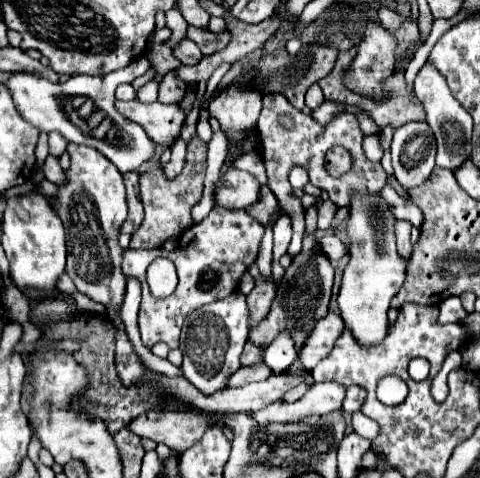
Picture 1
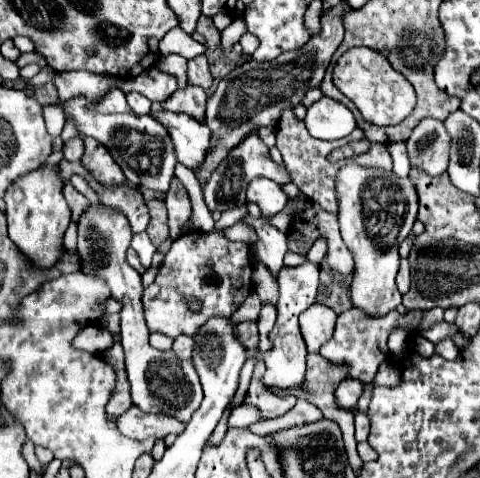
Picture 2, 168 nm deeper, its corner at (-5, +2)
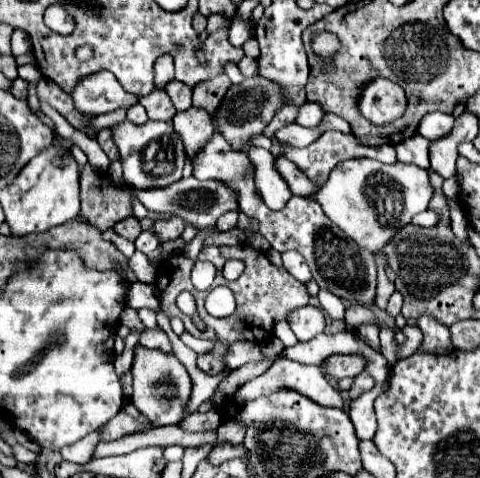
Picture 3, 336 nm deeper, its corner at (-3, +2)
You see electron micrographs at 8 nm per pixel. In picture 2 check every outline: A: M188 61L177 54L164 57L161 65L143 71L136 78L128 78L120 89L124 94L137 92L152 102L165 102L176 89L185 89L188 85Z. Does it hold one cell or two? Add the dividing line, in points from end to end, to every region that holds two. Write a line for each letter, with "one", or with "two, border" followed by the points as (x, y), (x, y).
A: two, border (158, 67), (162, 73), (168, 73), (176, 81), (177, 88)

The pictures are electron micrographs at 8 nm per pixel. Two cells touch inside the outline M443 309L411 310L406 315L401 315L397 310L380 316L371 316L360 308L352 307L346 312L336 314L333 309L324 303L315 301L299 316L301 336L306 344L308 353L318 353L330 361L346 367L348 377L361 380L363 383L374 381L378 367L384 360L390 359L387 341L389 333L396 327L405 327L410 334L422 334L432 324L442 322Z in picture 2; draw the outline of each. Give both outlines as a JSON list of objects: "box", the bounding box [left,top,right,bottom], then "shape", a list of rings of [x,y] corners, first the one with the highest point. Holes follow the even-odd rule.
[{"box":[300,300,337,353],"shape":[[[318,300],[300,314],[300,332],[308,353],[319,353],[322,344],[330,340],[337,317],[333,309]]]},{"box":[318,307,443,383],"shape":[[[352,307],[338,315],[333,336],[328,342],[322,344],[318,354],[330,361],[346,367],[348,377],[361,380],[363,383],[374,381],[378,367],[384,360],[390,359],[387,341],[389,333],[396,327],[405,327],[410,334],[422,334],[424,330],[432,327],[432,324],[442,322],[443,309],[431,308],[431,310],[411,310],[406,315],[401,315],[397,310],[380,316],[371,316],[360,308]]]}]

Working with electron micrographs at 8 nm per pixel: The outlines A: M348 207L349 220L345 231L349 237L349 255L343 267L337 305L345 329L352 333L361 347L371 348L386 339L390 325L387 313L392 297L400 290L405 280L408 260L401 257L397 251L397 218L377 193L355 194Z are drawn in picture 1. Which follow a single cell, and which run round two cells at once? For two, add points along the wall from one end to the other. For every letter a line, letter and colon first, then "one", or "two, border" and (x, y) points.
A: one

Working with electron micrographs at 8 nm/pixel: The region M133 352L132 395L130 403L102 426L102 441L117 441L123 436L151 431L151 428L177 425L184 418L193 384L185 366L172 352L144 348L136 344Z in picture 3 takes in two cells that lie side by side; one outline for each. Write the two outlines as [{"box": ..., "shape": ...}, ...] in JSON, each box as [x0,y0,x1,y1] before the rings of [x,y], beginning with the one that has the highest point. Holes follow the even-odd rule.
[{"box":[130,344,193,427],"shape":[[[136,344],[133,352],[132,395],[130,403],[147,416],[153,427],[177,425],[184,418],[185,406],[189,402],[193,384],[185,366],[172,352],[144,348]]]},{"box":[102,403,154,441],"shape":[[[129,403],[102,426],[102,441],[117,441],[122,439],[123,436],[151,431],[151,428],[154,427],[147,416],[139,412],[134,404]]]}]

